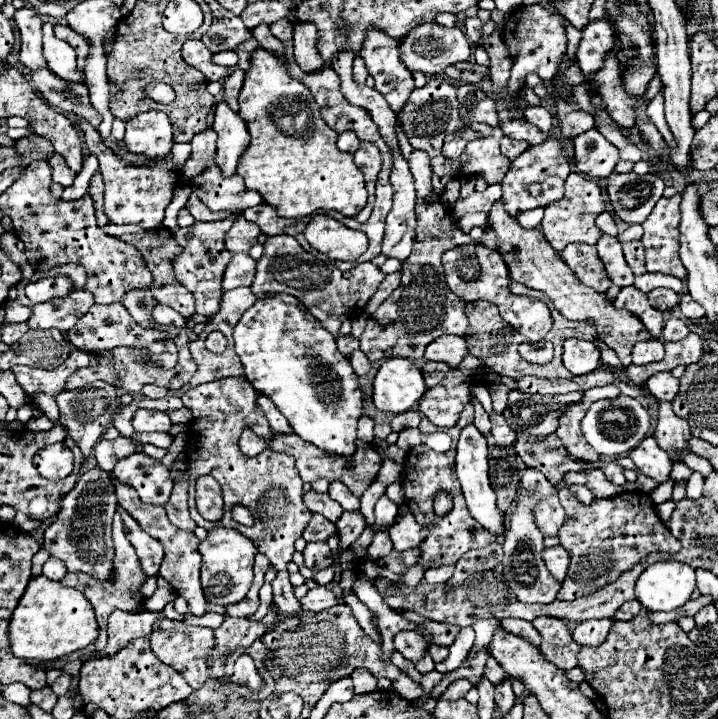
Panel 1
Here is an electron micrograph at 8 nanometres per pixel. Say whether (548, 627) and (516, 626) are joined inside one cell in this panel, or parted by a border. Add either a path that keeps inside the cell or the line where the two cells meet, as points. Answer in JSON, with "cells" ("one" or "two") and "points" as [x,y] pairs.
{"cells":"two","points":[[531,621],[531,623],[534,625],[534,628],[536,628],[536,630],[540,633],[540,636],[542,637],[542,645],[540,646],[540,649]]}

